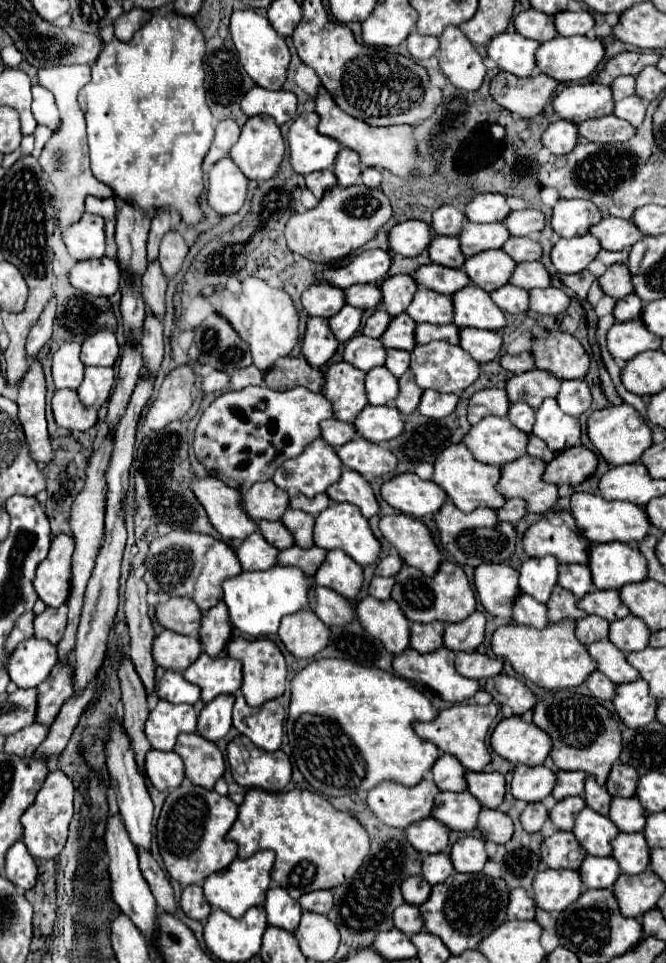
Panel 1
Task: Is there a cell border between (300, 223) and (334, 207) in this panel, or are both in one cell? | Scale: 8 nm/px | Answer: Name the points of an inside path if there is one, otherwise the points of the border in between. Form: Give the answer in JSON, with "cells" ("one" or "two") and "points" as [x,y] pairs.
{"cells":"one","points":[[317,213]]}

